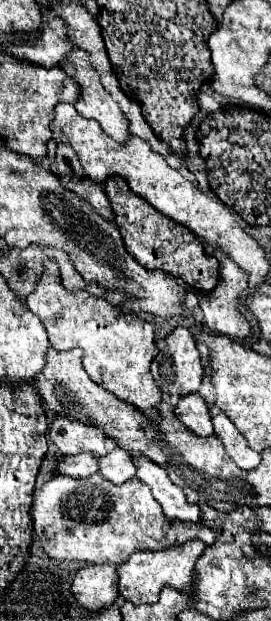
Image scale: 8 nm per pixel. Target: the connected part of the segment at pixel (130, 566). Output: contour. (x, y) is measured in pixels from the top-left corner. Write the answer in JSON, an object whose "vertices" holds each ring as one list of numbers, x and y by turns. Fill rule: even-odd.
{"vertices":[[190,541,184,545,178,545,176,549,162,549,156,553,134,553,128,563,118,567,118,581,116,587,120,595,126,601,132,601,134,605,142,603,156,603,160,591,170,585,172,589,188,595,192,593,192,581,194,581,194,565,196,559,204,553,206,545,202,541]]}

